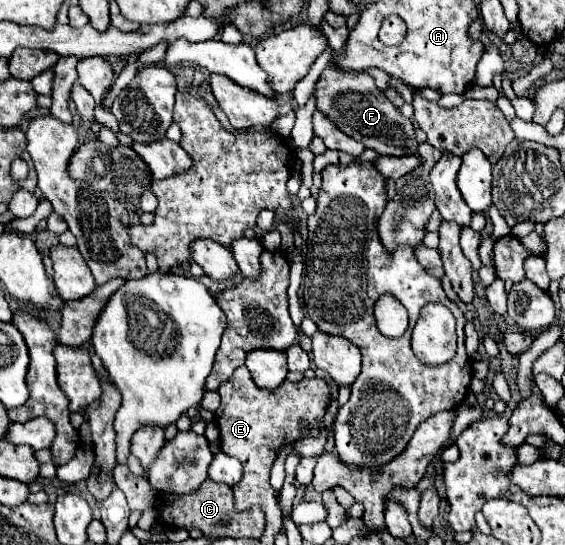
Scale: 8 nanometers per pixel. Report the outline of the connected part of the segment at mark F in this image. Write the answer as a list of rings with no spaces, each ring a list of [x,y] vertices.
[[[326,66],[320,82],[316,84],[314,96],[316,108],[322,110],[344,134],[356,138],[366,148],[388,156],[416,154],[418,142],[414,138],[412,122],[384,98],[382,90],[376,88],[370,74],[358,74],[354,70],[350,70],[350,74],[342,74],[342,70],[334,70],[334,66]]]

